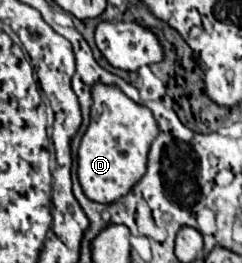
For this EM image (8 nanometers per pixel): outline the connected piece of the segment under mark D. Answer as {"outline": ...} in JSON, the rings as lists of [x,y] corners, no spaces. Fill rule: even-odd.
{"outline":[[[96,82],[92,86],[92,112],[90,126],[82,136],[78,148],[78,178],[84,194],[102,204],[116,202],[132,190],[132,186],[144,176],[146,156],[152,140],[158,134],[152,112],[130,100],[118,86]]]}

